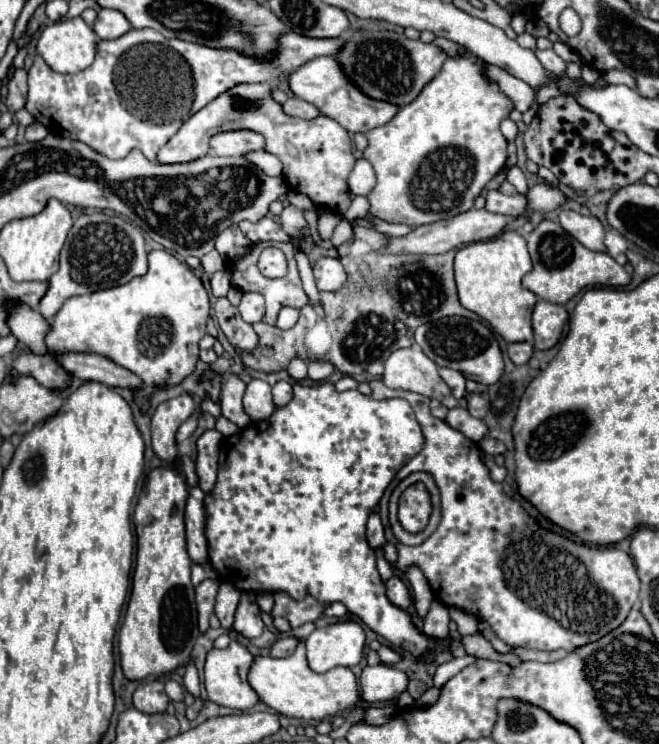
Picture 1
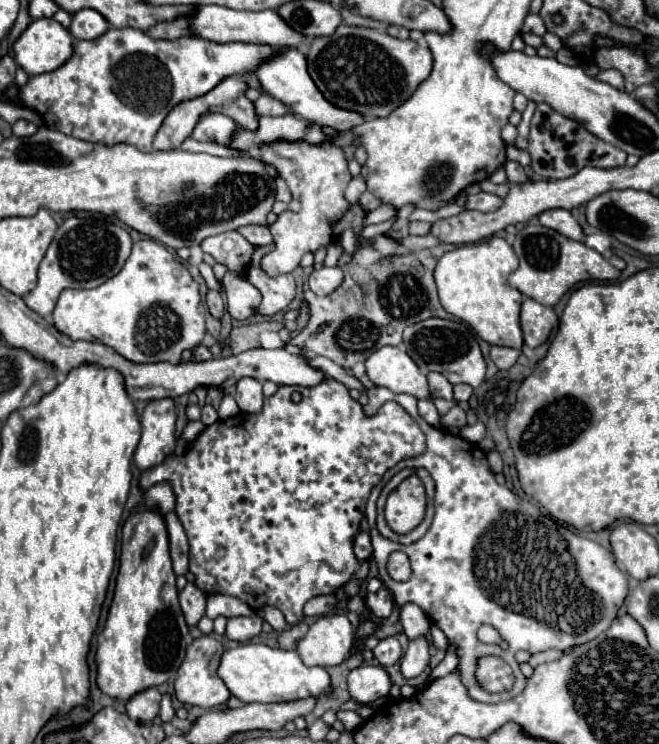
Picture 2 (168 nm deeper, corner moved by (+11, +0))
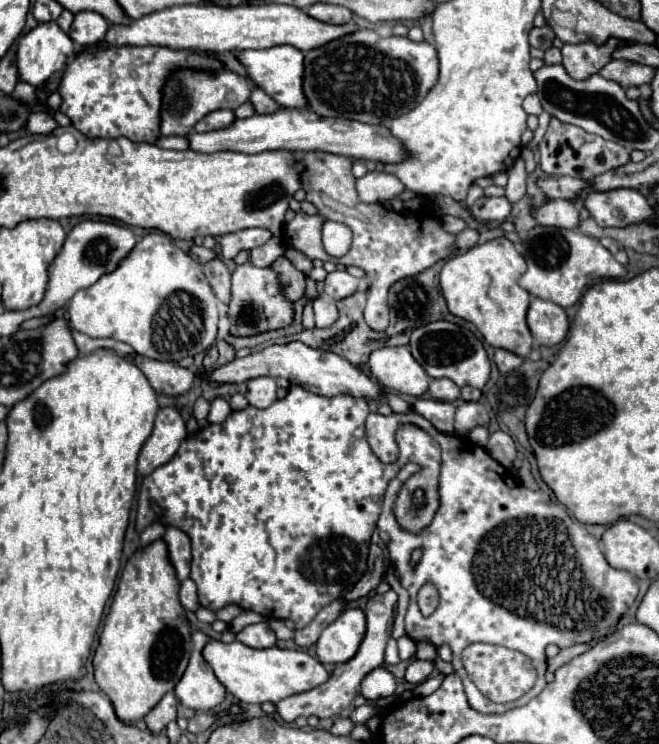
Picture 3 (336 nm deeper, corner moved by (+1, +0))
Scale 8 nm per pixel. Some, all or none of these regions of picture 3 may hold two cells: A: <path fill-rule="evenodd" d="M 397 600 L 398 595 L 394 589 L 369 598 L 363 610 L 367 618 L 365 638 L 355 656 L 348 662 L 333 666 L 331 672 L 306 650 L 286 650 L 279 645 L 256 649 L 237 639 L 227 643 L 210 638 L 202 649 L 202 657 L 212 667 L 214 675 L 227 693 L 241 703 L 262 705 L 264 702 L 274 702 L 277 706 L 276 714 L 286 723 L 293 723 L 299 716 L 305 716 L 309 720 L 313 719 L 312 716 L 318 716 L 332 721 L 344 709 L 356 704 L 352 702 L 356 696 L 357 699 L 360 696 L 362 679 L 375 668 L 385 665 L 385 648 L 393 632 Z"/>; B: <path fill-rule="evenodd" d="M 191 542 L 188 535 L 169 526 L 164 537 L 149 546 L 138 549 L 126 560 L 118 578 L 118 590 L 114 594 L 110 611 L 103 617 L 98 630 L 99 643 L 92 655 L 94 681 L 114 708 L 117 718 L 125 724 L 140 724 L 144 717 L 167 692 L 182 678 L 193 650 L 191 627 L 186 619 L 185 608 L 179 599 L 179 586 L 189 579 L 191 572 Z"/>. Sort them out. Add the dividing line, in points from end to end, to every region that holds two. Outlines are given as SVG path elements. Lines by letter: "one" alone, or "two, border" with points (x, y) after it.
A: two, border (330, 672), (322, 683), (284, 697), (276, 703)
B: two, border (162, 539), (166, 546), (168, 559), (175, 572), (175, 578), (180, 583)

